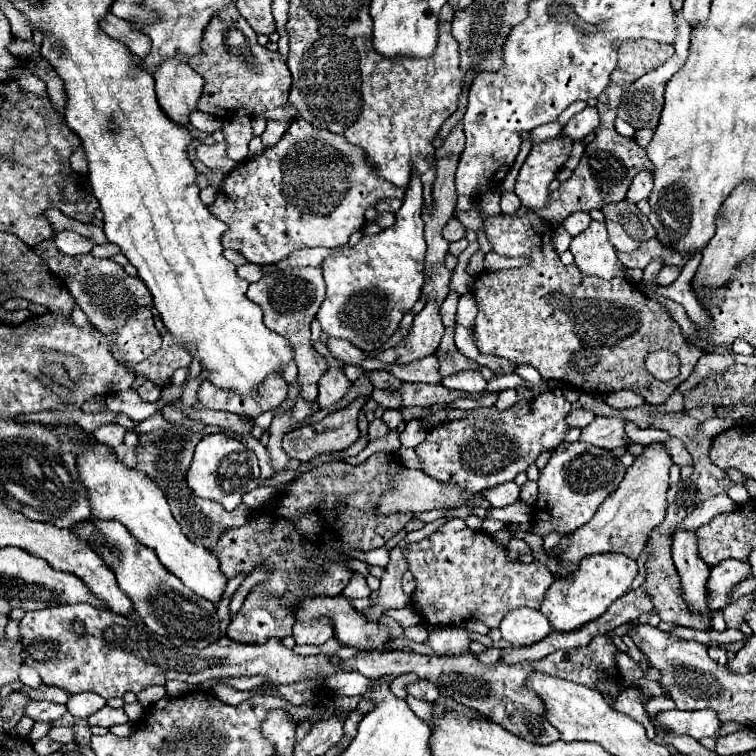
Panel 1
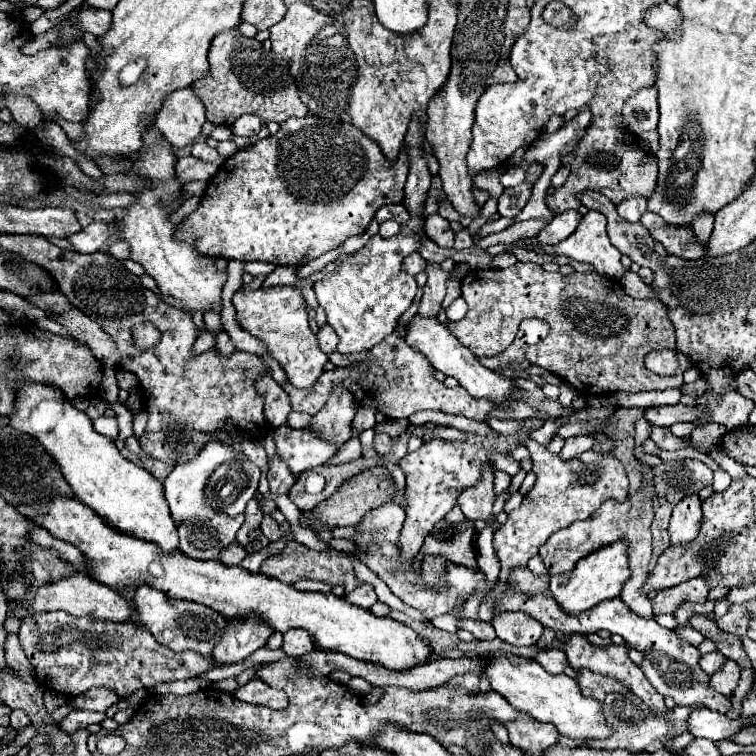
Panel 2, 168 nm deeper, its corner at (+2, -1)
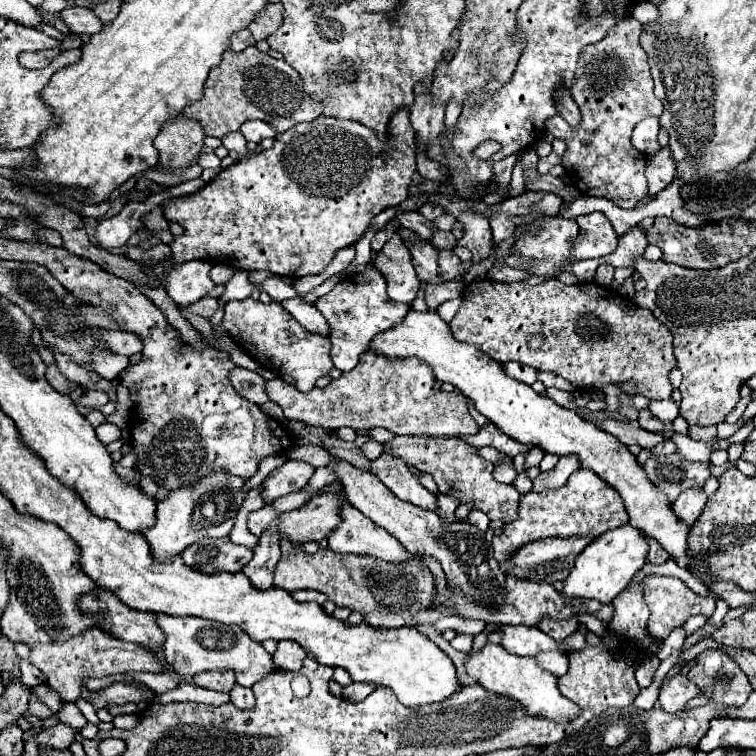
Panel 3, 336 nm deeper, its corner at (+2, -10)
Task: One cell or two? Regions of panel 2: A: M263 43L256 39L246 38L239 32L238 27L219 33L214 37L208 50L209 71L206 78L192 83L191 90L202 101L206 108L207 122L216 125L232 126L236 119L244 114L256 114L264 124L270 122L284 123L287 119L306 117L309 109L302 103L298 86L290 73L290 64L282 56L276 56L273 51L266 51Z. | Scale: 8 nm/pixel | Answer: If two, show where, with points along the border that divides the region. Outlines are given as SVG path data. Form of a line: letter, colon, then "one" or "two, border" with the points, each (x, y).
A: one

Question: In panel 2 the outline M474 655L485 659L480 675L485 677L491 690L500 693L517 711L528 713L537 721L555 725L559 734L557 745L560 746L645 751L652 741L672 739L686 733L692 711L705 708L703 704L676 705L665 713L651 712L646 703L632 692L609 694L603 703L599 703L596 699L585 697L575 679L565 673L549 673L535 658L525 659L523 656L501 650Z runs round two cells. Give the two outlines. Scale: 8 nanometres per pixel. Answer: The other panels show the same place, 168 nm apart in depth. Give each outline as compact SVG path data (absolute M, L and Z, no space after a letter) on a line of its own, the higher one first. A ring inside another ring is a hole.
M501 650L474 655L485 659L480 675L485 677L491 690L500 693L517 711L528 713L537 721L555 725L558 734L571 737L571 740L606 741L610 736L611 731L609 726L606 726L602 703L585 697L576 680L565 673L549 673L535 658L525 659L523 656Z
M634 693L609 694L602 703L602 712L606 726L610 728L610 736L606 741L595 739L571 740L571 737L559 734L557 745L576 748L586 746L591 749L614 750L626 749L630 752L645 751L646 747L658 739L673 738L688 731L689 717L692 711L698 708L705 708L703 704L676 705L665 713L651 712L642 699L634 696Z

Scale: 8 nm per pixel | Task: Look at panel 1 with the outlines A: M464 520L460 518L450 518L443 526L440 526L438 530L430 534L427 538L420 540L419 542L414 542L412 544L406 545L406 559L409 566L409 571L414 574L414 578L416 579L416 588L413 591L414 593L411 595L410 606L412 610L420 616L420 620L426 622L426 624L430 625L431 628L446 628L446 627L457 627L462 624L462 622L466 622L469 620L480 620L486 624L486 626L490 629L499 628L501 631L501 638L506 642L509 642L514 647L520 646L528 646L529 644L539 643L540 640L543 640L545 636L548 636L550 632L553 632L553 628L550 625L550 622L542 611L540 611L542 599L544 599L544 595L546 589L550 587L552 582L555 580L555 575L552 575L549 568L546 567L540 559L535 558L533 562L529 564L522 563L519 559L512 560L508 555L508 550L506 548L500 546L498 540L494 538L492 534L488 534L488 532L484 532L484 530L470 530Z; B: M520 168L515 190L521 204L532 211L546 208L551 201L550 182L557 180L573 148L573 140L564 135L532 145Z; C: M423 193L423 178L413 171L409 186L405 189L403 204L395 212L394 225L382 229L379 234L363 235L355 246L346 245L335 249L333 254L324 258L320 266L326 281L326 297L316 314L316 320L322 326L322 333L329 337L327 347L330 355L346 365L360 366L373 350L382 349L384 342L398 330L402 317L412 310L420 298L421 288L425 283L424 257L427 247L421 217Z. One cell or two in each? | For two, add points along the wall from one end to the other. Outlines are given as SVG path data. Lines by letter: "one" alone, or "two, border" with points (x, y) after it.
A: two, border (539, 611), (532, 607), (515, 607), (501, 620), (499, 627)
B: one
C: two, border (329, 338), (347, 339), (368, 354)

